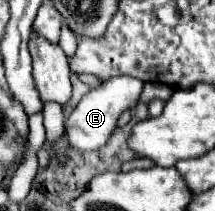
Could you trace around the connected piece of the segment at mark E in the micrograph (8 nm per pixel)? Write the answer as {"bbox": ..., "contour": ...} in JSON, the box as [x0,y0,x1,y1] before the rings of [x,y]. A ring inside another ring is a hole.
{"bbox":[66,76,144,150],"contour":[[[116,76],[116,78],[104,80],[98,88],[92,88],[80,100],[80,104],[74,108],[70,118],[66,120],[68,142],[78,150],[98,150],[98,148],[102,148],[108,142],[110,134],[116,130],[116,122],[118,122],[120,114],[126,112],[126,110],[132,110],[138,104],[138,98],[142,94],[142,86],[144,86],[144,82],[138,80],[138,78]]]}

